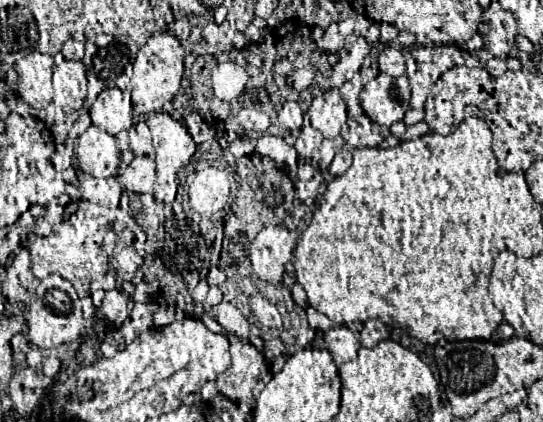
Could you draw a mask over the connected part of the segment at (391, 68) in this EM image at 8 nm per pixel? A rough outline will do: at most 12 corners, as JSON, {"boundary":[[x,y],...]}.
{"boundary":[[387,46],[378,55],[378,71],[404,75],[401,49]]}

